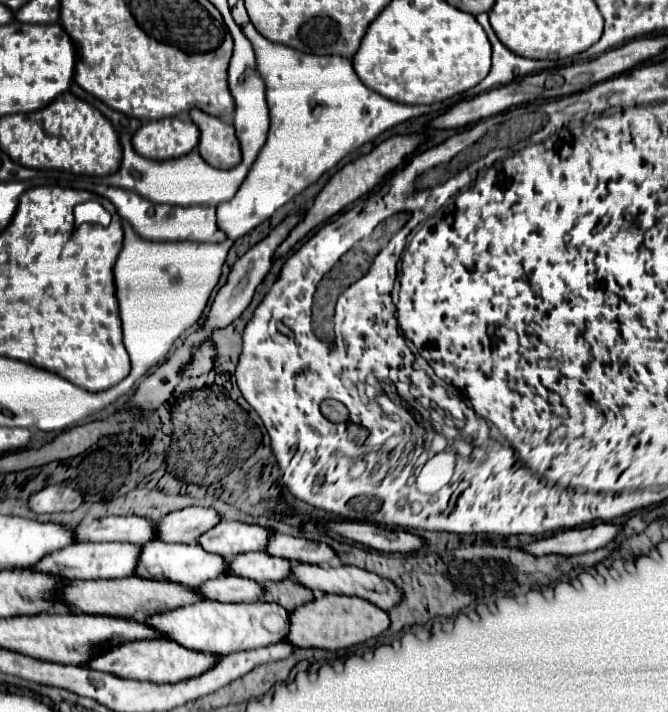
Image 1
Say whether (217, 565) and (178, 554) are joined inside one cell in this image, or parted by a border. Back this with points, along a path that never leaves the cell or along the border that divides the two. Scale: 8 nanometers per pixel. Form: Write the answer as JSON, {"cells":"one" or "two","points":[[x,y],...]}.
{"cells":"one","points":[[198,562]]}

